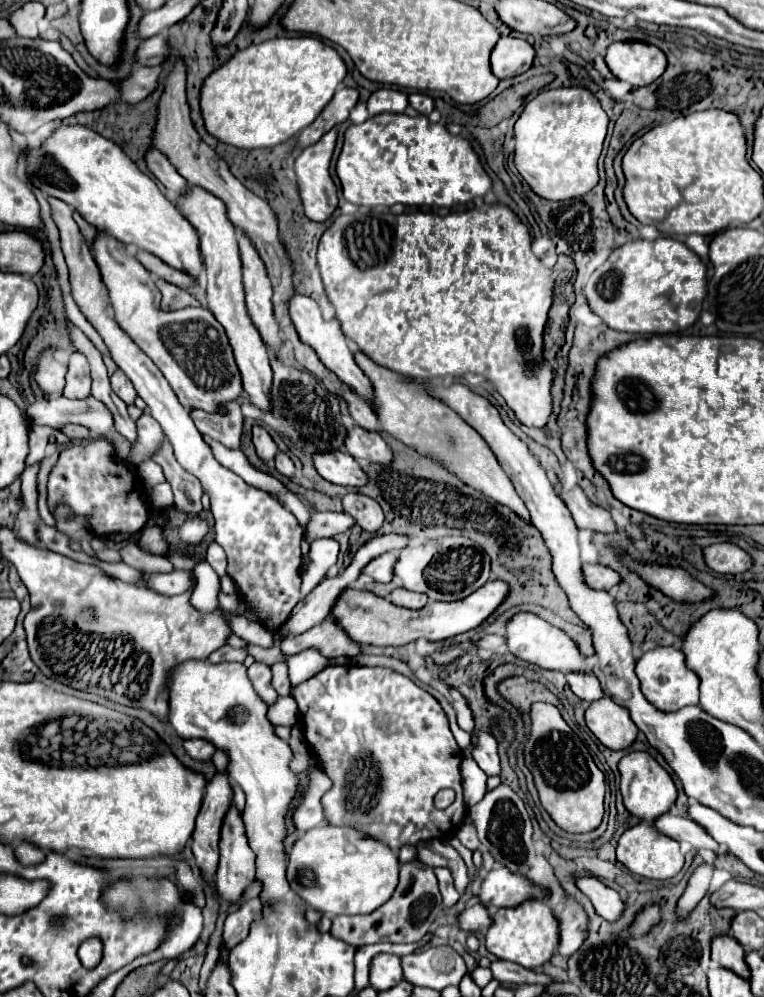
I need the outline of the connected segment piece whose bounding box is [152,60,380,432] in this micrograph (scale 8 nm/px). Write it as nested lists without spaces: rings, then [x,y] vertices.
[[[178,60],[174,64],[174,70],[166,76],[164,92],[162,92],[160,100],[158,100],[158,116],[156,116],[156,126],[154,126],[154,132],[152,132],[152,146],[158,148],[160,152],[164,152],[168,156],[168,160],[172,162],[172,166],[178,170],[178,174],[184,176],[190,184],[202,186],[208,192],[212,192],[214,196],[218,196],[226,204],[228,218],[236,226],[236,230],[242,232],[242,234],[246,234],[254,242],[260,258],[266,264],[268,278],[272,280],[272,286],[274,286],[274,296],[272,296],[272,302],[276,306],[274,316],[276,316],[278,324],[282,326],[286,340],[292,344],[294,356],[296,356],[298,364],[304,366],[308,372],[312,372],[316,378],[320,378],[324,382],[324,386],[332,394],[342,396],[346,400],[348,410],[350,410],[352,418],[356,420],[356,424],[360,428],[366,428],[366,430],[372,430],[372,432],[380,432],[378,418],[376,418],[374,410],[366,402],[362,402],[362,398],[358,398],[356,394],[352,394],[352,390],[348,390],[348,386],[344,386],[344,382],[340,382],[340,378],[336,378],[336,374],[332,374],[332,370],[328,370],[320,362],[320,358],[316,358],[316,352],[310,346],[304,346],[304,342],[300,342],[300,338],[296,334],[296,328],[292,326],[292,320],[288,318],[288,298],[292,298],[292,294],[296,294],[294,284],[292,284],[294,268],[292,268],[292,262],[288,260],[286,246],[280,240],[278,216],[268,206],[266,200],[262,200],[260,196],[252,194],[240,180],[236,180],[232,176],[228,164],[208,144],[204,144],[198,138],[198,134],[196,134],[196,130],[192,126],[192,120],[190,120],[190,110],[188,110],[188,102],[186,102],[186,66],[184,66],[182,60]]]

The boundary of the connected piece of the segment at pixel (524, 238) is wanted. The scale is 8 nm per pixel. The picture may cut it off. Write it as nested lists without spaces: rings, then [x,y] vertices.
[[[494,204],[484,208],[474,208],[468,212],[452,212],[448,216],[436,216],[436,214],[424,214],[424,212],[412,212],[412,214],[378,214],[372,208],[360,208],[354,214],[342,214],[338,216],[332,226],[324,232],[320,244],[318,244],[318,270],[322,276],[322,284],[326,290],[328,300],[332,302],[336,310],[336,318],[340,322],[340,328],[344,336],[376,364],[390,368],[398,374],[410,376],[410,378],[422,378],[422,380],[432,380],[432,378],[444,378],[444,376],[454,376],[462,378],[466,372],[480,374],[486,380],[490,380],[500,396],[506,400],[508,408],[516,414],[520,424],[530,426],[530,428],[546,428],[548,418],[552,414],[552,380],[556,376],[554,368],[546,364],[544,358],[544,326],[548,320],[548,310],[552,306],[552,288],[554,288],[554,274],[550,268],[546,268],[530,248],[530,232],[528,228],[520,222],[520,218],[504,204]]]

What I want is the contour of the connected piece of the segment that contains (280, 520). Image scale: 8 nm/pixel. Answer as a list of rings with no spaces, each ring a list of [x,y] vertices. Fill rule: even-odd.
[[[48,196],[50,208],[56,212],[52,214],[62,240],[62,250],[66,256],[66,264],[70,268],[70,284],[72,284],[72,296],[76,304],[80,306],[86,320],[96,328],[96,332],[102,336],[106,346],[110,348],[112,360],[116,366],[130,378],[134,384],[138,396],[146,402],[148,412],[152,418],[162,426],[166,438],[174,446],[176,460],[194,474],[204,492],[210,496],[212,514],[216,520],[216,542],[226,550],[228,556],[228,574],[236,582],[240,594],[246,598],[246,602],[252,606],[252,610],[266,622],[268,630],[280,628],[292,608],[302,600],[300,596],[300,564],[302,564],[302,552],[300,552],[300,540],[302,540],[302,528],[298,520],[270,494],[248,486],[240,476],[226,470],[222,464],[216,462],[212,456],[210,446],[204,442],[202,434],[196,430],[192,418],[188,416],[188,410],[180,406],[176,394],[172,394],[168,382],[156,370],[154,362],[144,356],[142,350],[128,338],[124,330],[114,322],[106,298],[106,288],[100,278],[98,266],[92,260],[92,252],[80,234],[78,224],[72,218],[72,208],[66,202],[60,202],[52,196]]]

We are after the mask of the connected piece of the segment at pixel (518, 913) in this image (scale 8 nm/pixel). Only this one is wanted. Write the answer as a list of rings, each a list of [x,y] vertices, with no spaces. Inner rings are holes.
[[[544,898],[524,900],[514,908],[500,908],[492,912],[492,926],[486,932],[486,948],[500,960],[516,962],[524,968],[538,968],[548,962],[558,946],[558,920]]]

